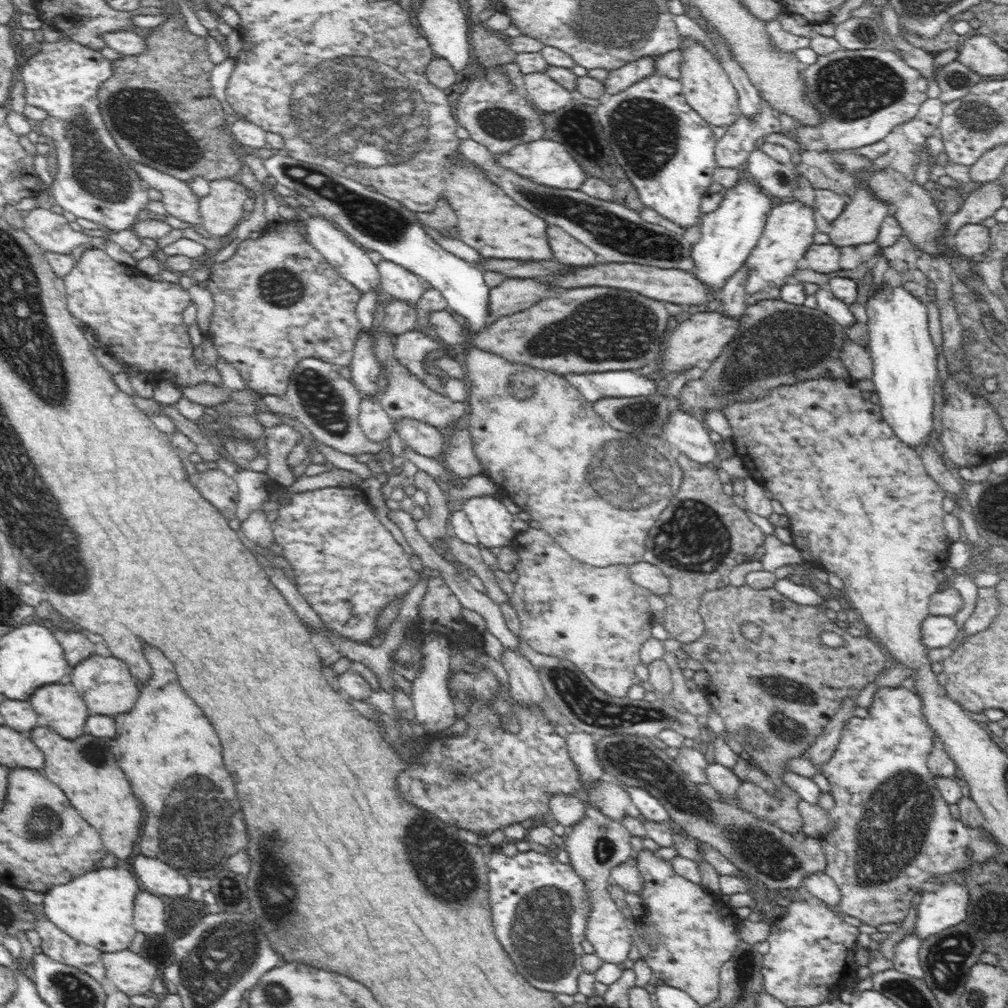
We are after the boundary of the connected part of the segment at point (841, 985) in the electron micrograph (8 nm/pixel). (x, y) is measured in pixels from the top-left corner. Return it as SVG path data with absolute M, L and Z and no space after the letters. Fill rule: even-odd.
M804 885L791 889L791 903L787 906L787 912L774 925L770 927L767 941L769 951L763 954L762 977L764 990L778 1000L790 1006L818 1006L822 1002L828 1002L837 997L849 985L857 982L855 950L856 938L861 929L851 926L844 921L843 913L836 913L834 909L810 894Z

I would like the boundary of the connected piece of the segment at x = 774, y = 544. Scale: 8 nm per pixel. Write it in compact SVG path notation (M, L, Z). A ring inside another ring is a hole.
M764 535L763 545L766 552L764 552L760 561L763 570L768 570L768 572L773 572L780 566L806 562L802 553L793 544L782 543L776 535Z

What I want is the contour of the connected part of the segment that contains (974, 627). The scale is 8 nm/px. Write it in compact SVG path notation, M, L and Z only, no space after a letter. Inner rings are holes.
M978 587L977 604L960 632L965 635L964 638L968 638L969 635L985 631L998 613L999 602L995 587Z

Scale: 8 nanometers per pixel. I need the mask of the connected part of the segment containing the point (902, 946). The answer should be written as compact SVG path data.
M916 932L904 936L898 944L895 945L893 968L906 973L911 978L924 980L923 971L919 964L919 950L922 941L916 935Z

